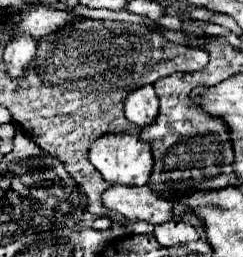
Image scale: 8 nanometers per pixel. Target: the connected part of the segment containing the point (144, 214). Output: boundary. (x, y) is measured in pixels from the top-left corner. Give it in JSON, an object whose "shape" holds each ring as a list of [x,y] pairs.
{"shape":[[[112,185],[102,193],[102,203],[108,209],[122,213],[130,221],[146,221],[152,225],[172,221],[172,203],[156,197],[146,185],[124,187]]]}

